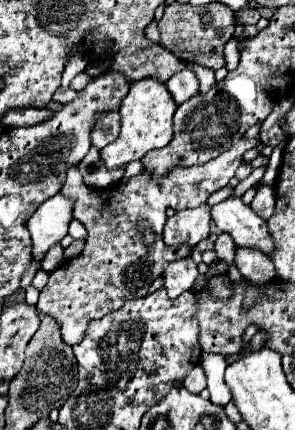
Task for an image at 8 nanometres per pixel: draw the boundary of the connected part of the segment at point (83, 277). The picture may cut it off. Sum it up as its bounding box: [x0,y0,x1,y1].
[37,138,259,344]

